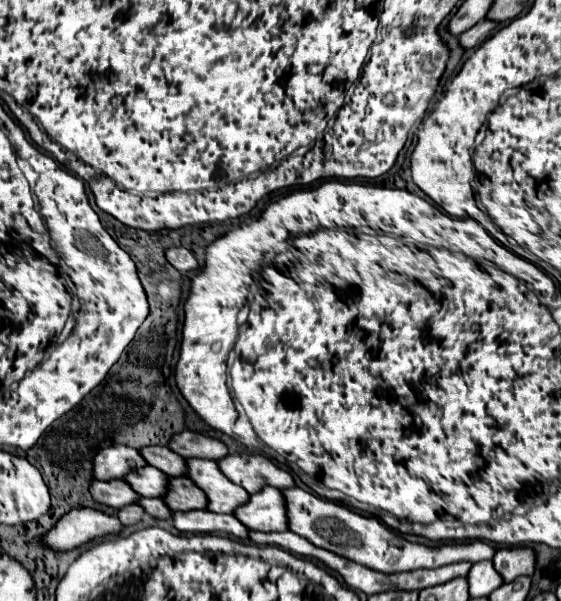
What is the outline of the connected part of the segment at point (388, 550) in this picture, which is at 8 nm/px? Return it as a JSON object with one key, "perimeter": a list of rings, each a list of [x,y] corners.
{"perimeter":[[[286,488],[284,498],[288,502],[288,524],[292,532],[304,536],[306,540],[310,540],[320,548],[336,552],[348,560],[354,560],[384,574],[418,570],[418,568],[438,568],[462,560],[476,564],[482,560],[490,560],[496,554],[496,550],[492,550],[492,546],[482,540],[470,540],[464,544],[440,544],[440,546],[408,542],[398,532],[386,528],[378,518],[352,512],[338,502],[324,500],[302,488]]]}

